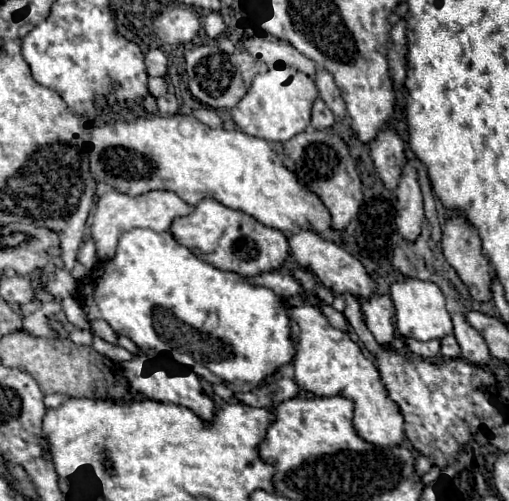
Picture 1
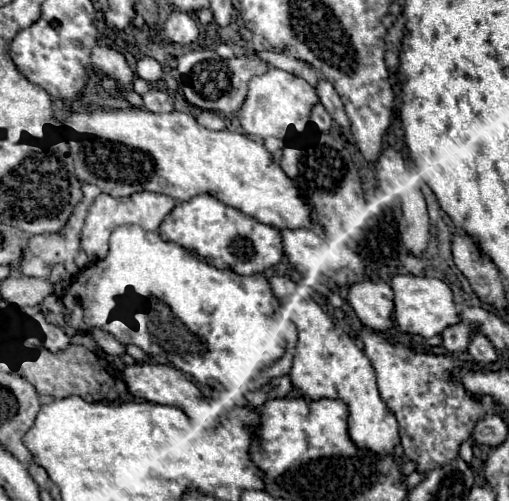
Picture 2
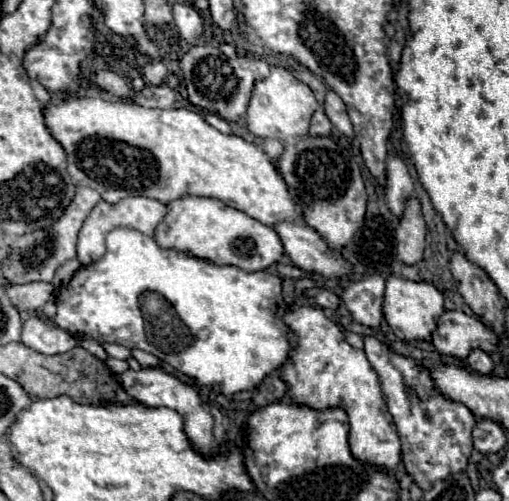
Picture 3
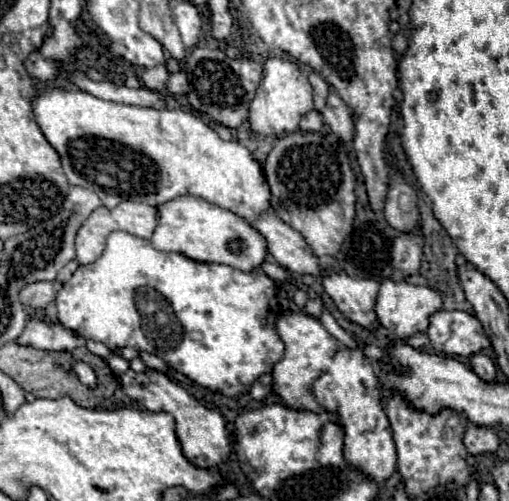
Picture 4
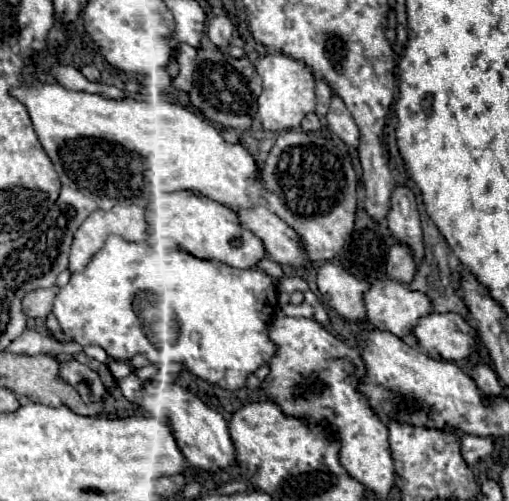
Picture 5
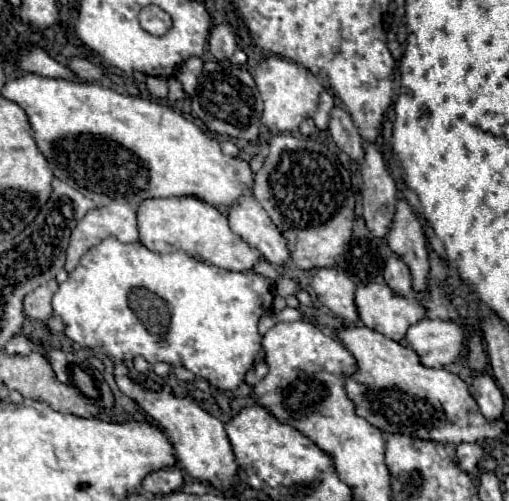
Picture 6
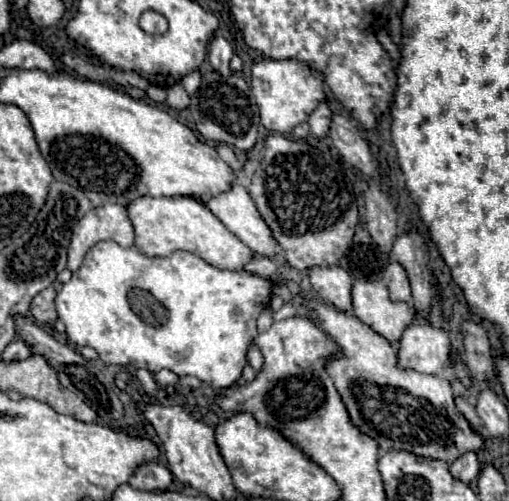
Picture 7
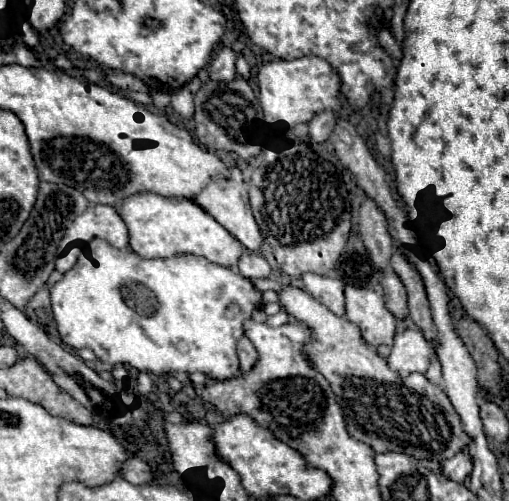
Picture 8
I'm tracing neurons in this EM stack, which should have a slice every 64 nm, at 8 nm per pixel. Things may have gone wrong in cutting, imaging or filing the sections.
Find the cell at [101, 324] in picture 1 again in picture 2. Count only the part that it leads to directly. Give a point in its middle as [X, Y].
[104, 338]

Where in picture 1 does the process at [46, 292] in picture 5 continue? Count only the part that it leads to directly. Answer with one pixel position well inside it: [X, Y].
[15, 290]

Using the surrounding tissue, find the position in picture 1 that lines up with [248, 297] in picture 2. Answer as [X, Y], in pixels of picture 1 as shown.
[250, 296]

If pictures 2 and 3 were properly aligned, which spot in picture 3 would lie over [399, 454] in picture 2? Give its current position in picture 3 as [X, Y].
[404, 459]

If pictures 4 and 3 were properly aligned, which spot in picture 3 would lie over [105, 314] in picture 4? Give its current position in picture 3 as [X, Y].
[103, 318]

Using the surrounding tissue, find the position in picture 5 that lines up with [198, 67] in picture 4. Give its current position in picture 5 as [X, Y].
[200, 63]

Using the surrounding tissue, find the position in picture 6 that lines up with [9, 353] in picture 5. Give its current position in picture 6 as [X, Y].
[9, 350]

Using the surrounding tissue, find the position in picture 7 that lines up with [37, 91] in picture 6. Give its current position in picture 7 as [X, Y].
[40, 90]

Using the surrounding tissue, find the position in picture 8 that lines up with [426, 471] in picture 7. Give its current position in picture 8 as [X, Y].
[423, 465]

